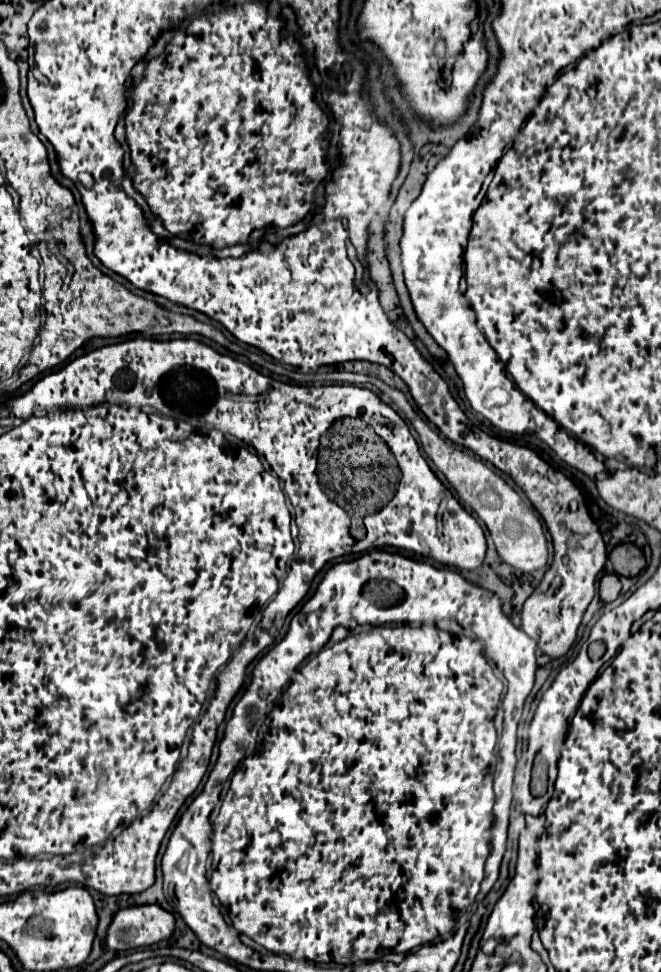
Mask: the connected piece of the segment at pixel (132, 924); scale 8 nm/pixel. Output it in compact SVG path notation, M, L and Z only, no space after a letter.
M131 906L119 910L109 928L105 944L111 950L135 950L167 940L175 930L175 918L159 906Z

